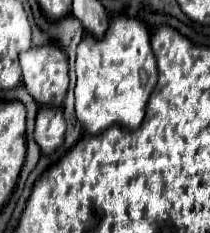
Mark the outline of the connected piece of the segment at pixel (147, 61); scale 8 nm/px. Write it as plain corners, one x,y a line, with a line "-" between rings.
114,16
102,40
86,34
76,52
76,118
88,134
100,134
110,126
138,128
150,92
158,80
150,32
144,22

